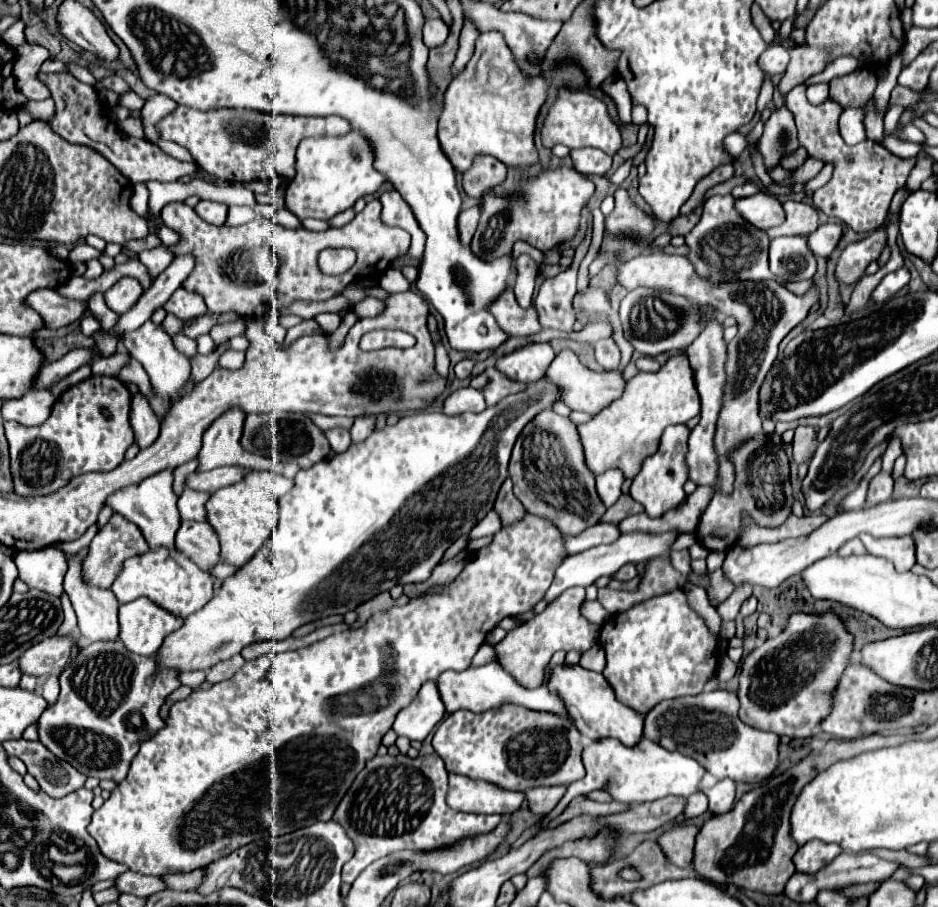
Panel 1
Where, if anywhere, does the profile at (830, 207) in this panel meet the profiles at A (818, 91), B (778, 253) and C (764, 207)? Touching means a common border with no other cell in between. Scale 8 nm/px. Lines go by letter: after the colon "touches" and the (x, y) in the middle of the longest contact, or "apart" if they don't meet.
A: touches (810, 102)
B: apart
C: apart

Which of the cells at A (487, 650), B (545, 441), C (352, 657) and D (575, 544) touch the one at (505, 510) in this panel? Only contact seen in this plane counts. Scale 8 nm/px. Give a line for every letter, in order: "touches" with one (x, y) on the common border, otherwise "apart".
A: apart
B: touches (516, 496)
C: touches (515, 521)
D: apart

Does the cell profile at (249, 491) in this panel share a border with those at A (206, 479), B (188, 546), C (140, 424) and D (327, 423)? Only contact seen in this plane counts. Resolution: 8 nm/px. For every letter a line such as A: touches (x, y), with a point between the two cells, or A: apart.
A: touches (232, 484)
B: touches (218, 539)
C: apart
D: apart

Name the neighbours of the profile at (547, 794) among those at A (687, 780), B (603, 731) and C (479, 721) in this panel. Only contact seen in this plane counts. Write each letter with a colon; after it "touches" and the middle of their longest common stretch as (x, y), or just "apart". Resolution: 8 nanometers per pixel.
A: touches (558, 802)
B: apart
C: touches (545, 786)

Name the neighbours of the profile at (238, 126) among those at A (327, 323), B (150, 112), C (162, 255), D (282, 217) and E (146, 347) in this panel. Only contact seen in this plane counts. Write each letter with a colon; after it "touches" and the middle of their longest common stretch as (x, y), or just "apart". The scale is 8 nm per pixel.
A: apart
B: touches (160, 120)
C: apart
D: apart
E: apart

